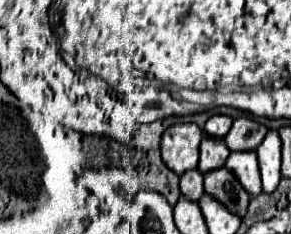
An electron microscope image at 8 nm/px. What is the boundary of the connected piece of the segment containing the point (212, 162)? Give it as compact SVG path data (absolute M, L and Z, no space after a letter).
M205 138L201 140L201 158L199 158L199 170L207 172L207 170L215 170L225 166L225 160L229 156L225 138Z

